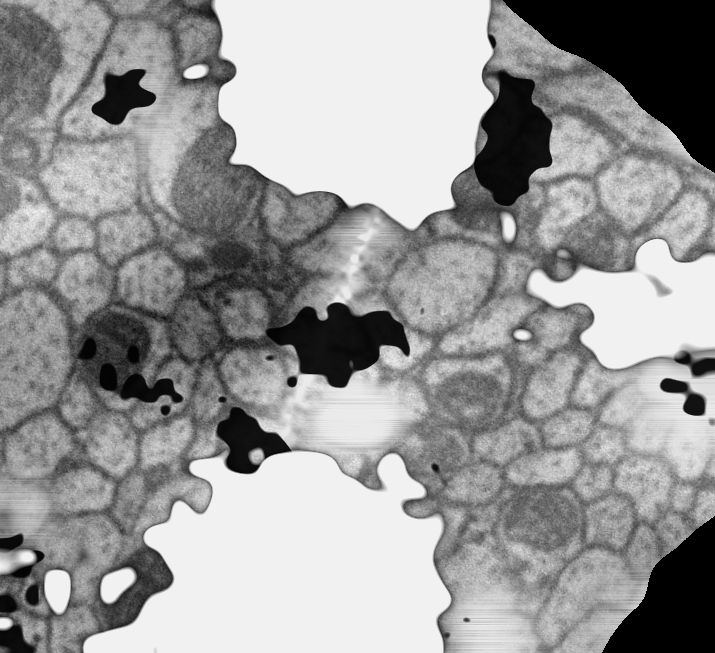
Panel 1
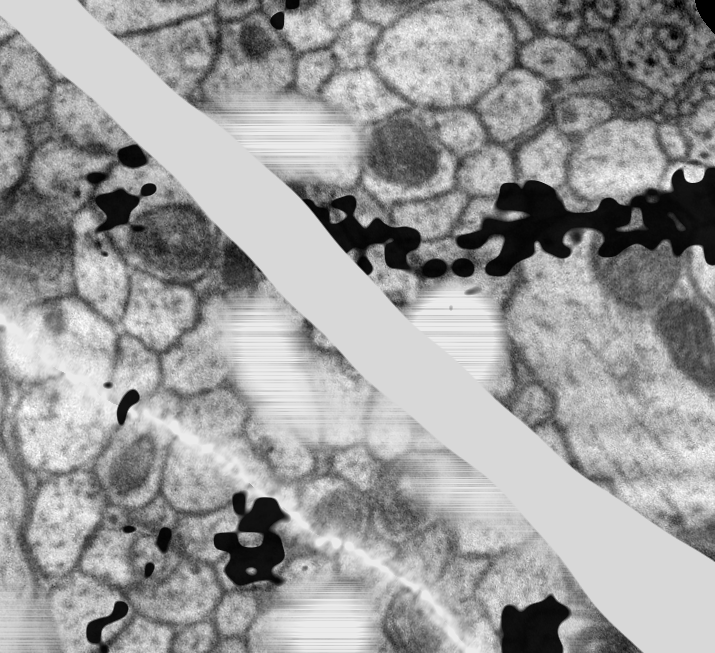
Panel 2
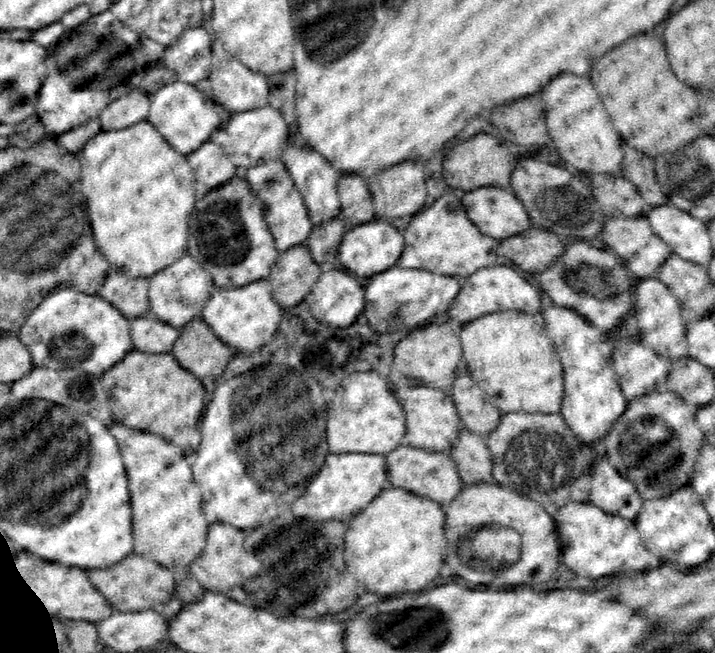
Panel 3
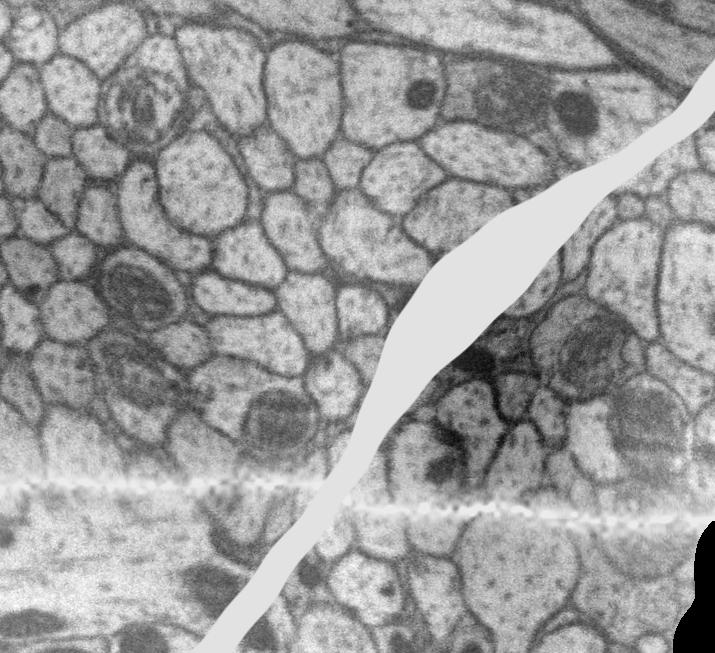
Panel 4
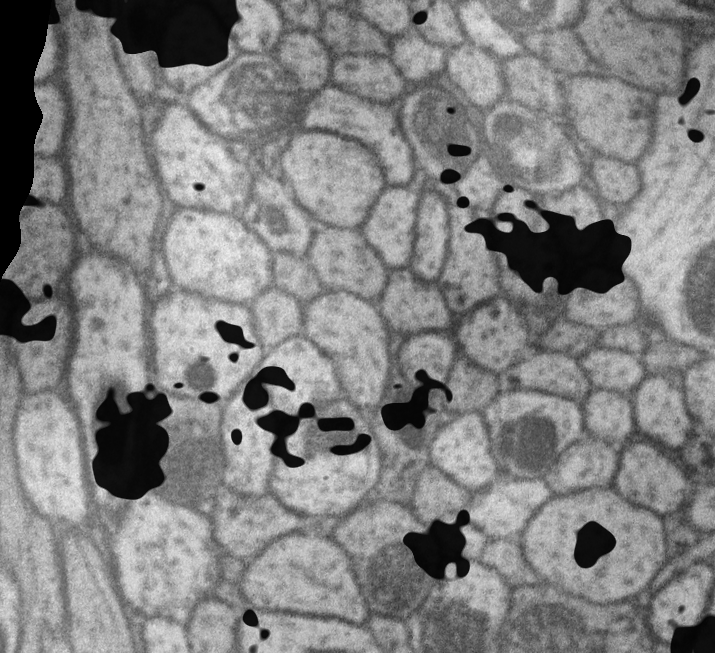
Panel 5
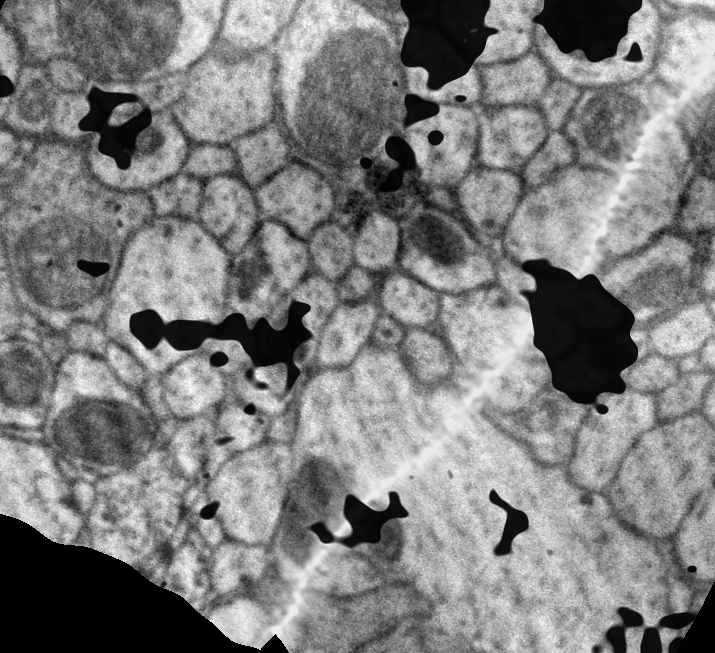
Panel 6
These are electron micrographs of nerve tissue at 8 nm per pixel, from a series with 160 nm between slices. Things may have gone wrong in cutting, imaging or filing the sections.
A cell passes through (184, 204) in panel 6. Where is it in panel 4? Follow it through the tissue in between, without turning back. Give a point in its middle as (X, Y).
(559, 469)

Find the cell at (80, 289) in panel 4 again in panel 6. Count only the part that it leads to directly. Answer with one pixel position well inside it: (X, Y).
(687, 332)

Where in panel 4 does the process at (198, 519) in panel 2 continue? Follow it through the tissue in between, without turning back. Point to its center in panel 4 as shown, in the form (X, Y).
(145, 227)

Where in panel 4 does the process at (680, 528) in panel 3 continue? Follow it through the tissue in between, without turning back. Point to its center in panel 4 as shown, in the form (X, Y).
(103, 38)

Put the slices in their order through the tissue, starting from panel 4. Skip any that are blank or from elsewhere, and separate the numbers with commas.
4, 5, 2, 1, 3, 6

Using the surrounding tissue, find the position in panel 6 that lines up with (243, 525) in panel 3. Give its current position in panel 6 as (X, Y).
(333, 4)

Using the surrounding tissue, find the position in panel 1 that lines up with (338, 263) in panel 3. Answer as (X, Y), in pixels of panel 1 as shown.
(233, 349)

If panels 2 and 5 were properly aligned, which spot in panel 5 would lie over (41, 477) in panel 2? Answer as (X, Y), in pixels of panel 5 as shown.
(162, 197)

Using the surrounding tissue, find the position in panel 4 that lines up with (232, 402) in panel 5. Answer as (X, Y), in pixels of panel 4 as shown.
(430, 122)

